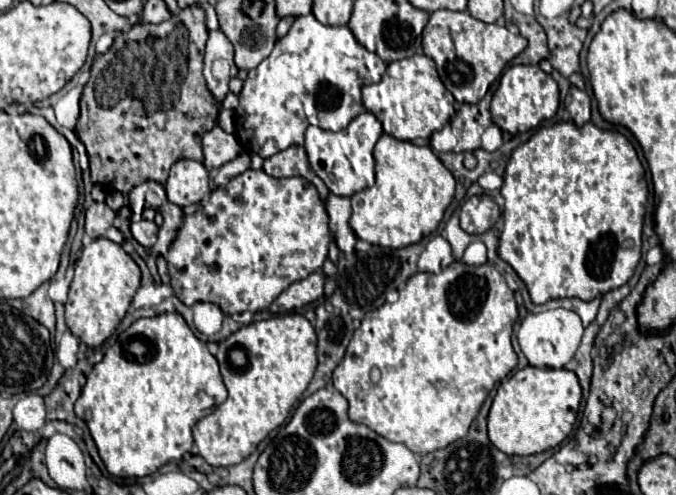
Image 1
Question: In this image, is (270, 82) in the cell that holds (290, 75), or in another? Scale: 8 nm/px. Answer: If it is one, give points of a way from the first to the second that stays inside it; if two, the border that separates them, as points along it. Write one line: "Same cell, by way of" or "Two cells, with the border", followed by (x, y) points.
Same cell, by way of (278, 76)

